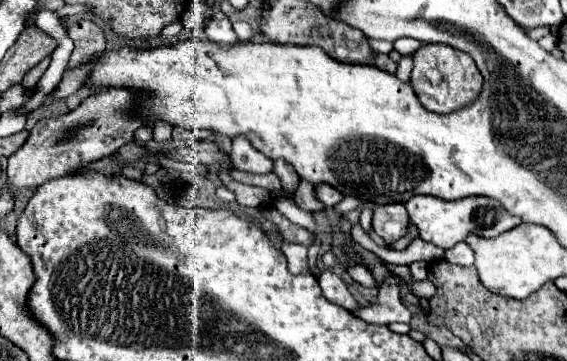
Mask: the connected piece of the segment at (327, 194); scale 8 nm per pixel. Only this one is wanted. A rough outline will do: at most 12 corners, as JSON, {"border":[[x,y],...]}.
{"border":[[330,184],[318,186],[318,198],[336,206],[344,194]]}

